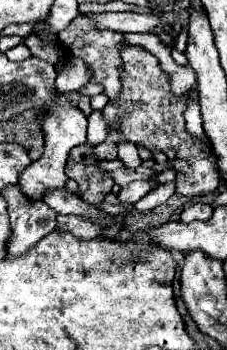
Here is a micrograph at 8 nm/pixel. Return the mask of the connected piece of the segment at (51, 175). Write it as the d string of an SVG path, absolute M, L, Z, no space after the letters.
M54 93L54 97L48 103L38 107L36 121L44 135L44 153L38 161L34 161L32 165L28 165L28 169L24 169L24 173L20 175L20 181L18 181L22 191L34 201L42 199L42 195L48 189L66 185L68 177L64 173L64 165L66 165L68 153L72 147L86 143L86 115L64 93Z

